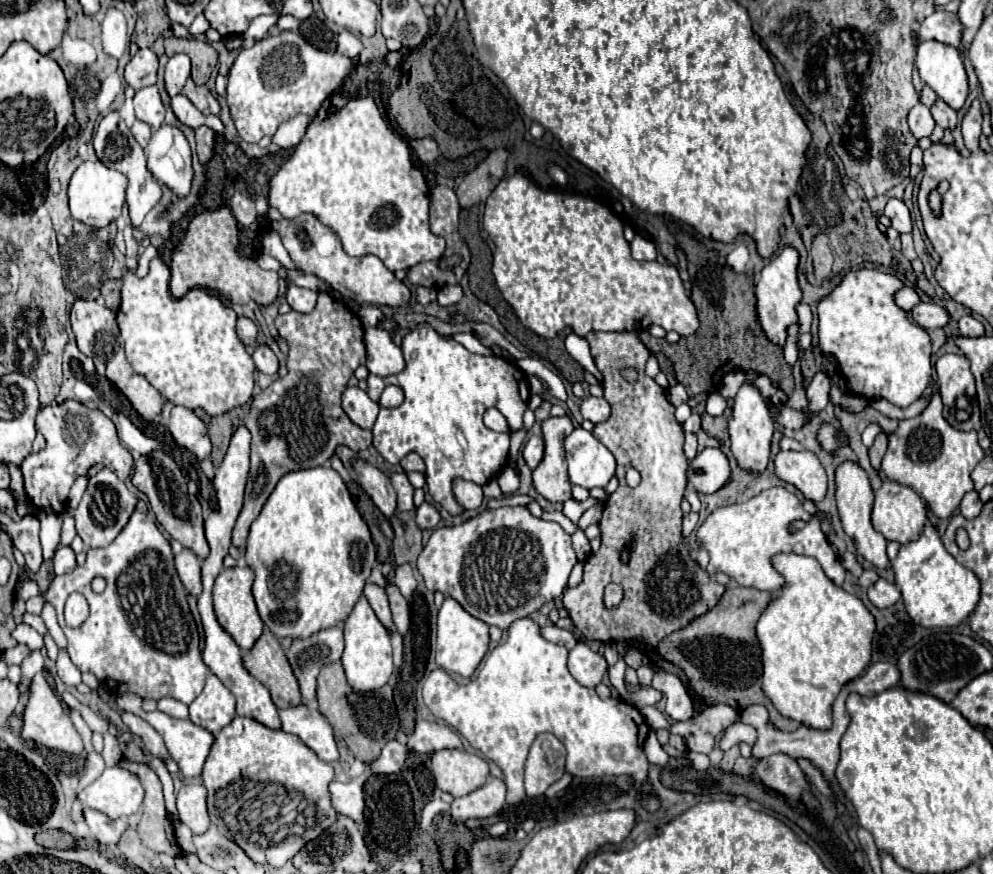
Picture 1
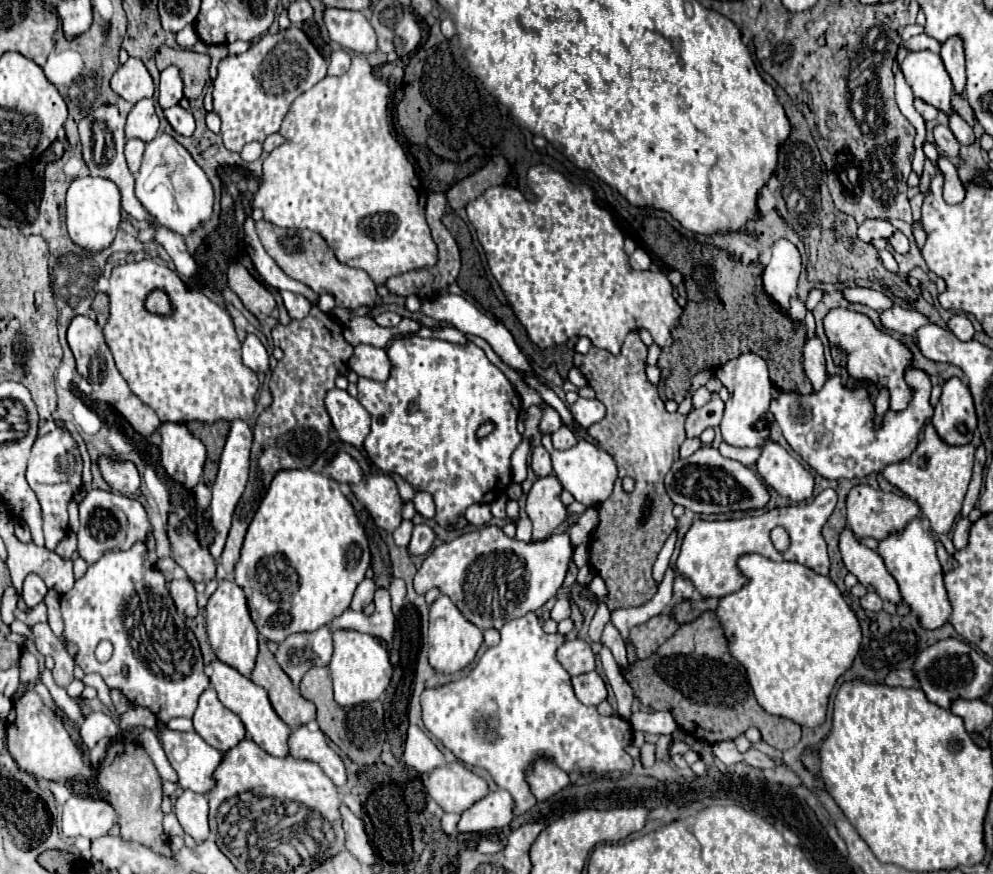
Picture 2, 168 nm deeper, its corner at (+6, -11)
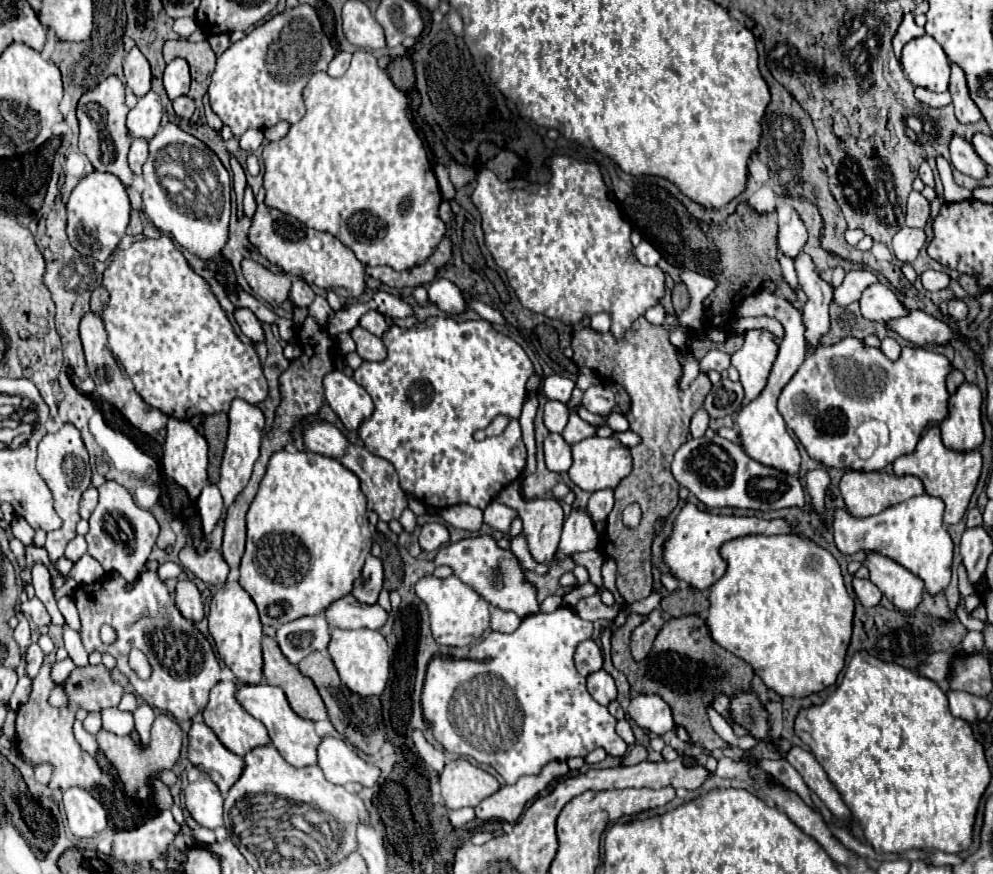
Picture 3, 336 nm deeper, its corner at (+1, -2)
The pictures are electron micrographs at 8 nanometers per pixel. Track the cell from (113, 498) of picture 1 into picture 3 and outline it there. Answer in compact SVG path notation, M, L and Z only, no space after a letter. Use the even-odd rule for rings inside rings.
M113 480L99 486L99 504L89 518L89 532L85 534L85 540L89 544L89 554L105 568L105 572L117 570L123 574L123 578L127 578L127 582L133 582L139 570L145 568L157 536L159 522L149 510L143 510L135 504L127 488Z

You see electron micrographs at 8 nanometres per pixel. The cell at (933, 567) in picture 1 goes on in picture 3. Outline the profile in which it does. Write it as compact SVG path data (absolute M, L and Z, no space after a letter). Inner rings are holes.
M929 494L909 498L899 506L887 508L881 514L869 518L853 518L845 510L835 510L835 544L843 554L855 554L863 550L889 556L891 560L913 572L917 578L921 578L925 592L935 596L949 586L953 562L953 542L941 522L943 510L943 502Z

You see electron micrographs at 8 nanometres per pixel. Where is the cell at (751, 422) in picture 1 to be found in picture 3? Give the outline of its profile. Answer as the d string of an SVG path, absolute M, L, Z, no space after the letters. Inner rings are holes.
M749 330L745 334L743 346L731 356L731 364L737 368L745 390L745 398L737 410L763 392L777 358L777 348L779 346L773 342L773 334L767 330Z

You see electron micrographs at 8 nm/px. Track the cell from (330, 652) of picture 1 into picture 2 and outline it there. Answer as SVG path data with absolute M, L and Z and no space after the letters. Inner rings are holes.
M320 627L310 633L294 633L288 635L282 643L278 643L276 661L284 669L284 673L292 679L294 685L300 683L302 675L310 667L328 665L332 657L332 633L328 627Z

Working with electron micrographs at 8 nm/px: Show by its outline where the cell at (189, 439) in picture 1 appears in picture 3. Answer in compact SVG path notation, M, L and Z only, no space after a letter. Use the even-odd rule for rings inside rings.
M169 418L166 425L166 440L163 446L163 470L171 476L179 486L183 486L189 496L195 500L201 488L207 484L207 440L185 420Z

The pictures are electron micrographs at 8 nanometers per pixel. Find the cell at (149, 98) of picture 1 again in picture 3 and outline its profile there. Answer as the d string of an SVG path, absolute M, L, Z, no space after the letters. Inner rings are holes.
M151 90L143 98L139 98L137 106L127 114L127 128L131 136L151 140L159 130L161 116L163 116L161 98Z

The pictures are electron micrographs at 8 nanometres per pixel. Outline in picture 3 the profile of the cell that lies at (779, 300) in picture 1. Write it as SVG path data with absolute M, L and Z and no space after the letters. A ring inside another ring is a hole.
M793 212L791 220L779 228L779 250L789 258L797 258L805 244L807 244L807 228L803 226L797 212Z

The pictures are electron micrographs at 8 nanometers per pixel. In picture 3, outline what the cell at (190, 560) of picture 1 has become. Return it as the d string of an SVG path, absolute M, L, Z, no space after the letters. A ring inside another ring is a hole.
M183 578L177 582L177 592L175 592L175 604L177 608L181 610L181 614L193 622L201 620L205 616L205 610L203 610L203 602L201 602L201 594L197 590L197 586Z

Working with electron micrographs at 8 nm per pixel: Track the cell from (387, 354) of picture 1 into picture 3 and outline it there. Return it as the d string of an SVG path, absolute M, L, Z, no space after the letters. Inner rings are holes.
M355 326L351 330L351 336L357 344L357 354L363 358L363 360L369 360L369 362L383 362L387 358L387 348L383 344L381 338L373 336L371 332L363 330L361 326Z

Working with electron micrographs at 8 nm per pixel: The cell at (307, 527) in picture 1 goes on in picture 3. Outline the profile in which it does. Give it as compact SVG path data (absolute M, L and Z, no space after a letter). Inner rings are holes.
M279 450L271 456L259 492L246 514L245 554L241 558L239 584L255 600L261 622L279 628L303 616L323 614L335 600L351 594L371 546L367 500L359 488L359 478L339 460L315 452Z

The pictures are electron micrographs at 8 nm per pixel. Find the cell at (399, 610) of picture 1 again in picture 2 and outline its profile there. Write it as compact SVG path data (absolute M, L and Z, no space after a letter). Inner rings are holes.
M378 589L384 591L384 597L378 595L378 603L376 603L376 611L372 615L364 615L362 611L356 613L352 609L346 609L342 615L332 619L332 625L336 629L346 629L346 631L360 631L360 633L370 633L372 637L380 637L388 643L392 643L392 635L394 635L394 615L390 609L390 593L386 589Z

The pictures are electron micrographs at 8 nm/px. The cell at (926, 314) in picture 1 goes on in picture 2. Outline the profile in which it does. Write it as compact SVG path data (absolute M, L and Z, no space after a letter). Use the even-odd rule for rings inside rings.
M892 305L886 311L880 311L880 323L896 333L902 335L914 335L914 331L928 323L924 315L920 315L914 309L902 309L900 305Z

